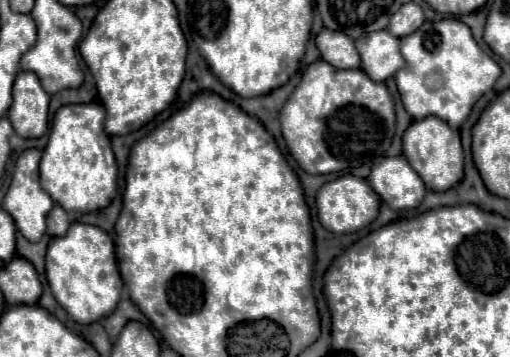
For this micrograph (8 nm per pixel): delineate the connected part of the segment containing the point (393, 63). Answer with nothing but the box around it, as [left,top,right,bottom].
[355,29,405,81]

